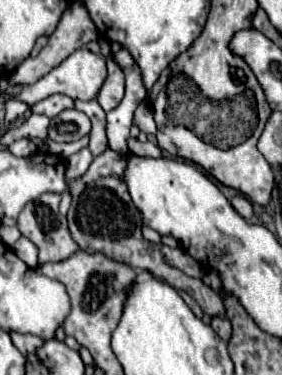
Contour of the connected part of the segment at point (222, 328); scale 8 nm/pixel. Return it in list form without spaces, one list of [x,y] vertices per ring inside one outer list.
[[[213,317],[211,321],[211,327],[215,329],[215,333],[223,339],[223,341],[229,341],[231,337],[231,323],[227,319],[219,319],[219,317]]]

